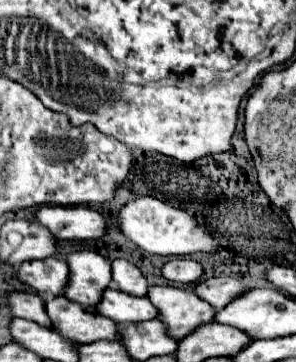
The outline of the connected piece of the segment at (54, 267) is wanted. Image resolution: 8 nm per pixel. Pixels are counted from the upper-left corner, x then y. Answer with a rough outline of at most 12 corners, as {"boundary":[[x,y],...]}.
{"boundary":[[32,259],[18,279],[38,293],[62,293],[68,281],[64,259]]}

